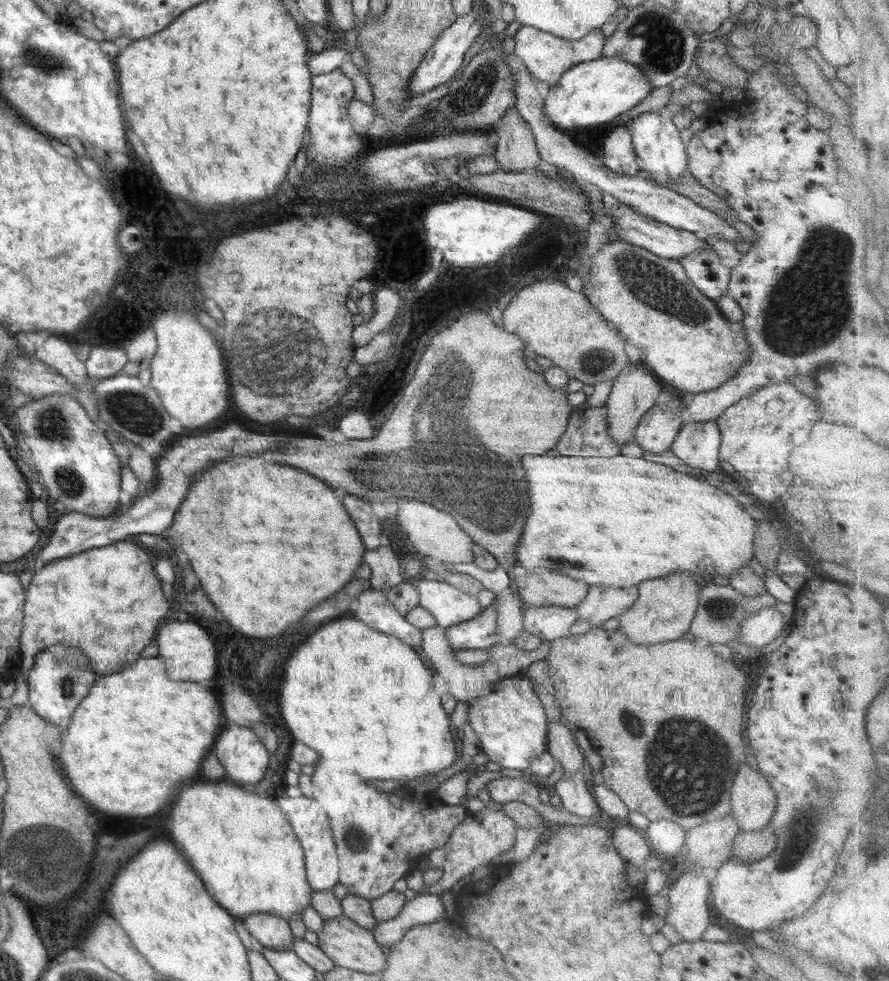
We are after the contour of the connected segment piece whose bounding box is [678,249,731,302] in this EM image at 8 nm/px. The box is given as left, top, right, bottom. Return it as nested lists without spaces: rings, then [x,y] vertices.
[[[702,249],[678,260],[684,267],[688,279],[696,285],[704,296],[714,302],[727,294],[731,269],[722,265],[720,257],[712,249]]]

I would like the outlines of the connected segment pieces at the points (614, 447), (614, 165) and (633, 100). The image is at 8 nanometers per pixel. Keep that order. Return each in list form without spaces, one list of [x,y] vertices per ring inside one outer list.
[[[585,404],[573,408],[564,434],[556,443],[562,456],[598,456],[610,458],[620,455],[619,444],[608,432],[607,408],[588,407]]]
[[[629,127],[614,128],[604,141],[603,152],[603,164],[610,170],[628,176],[640,175]]]
[[[600,58],[575,64],[564,72],[560,80],[549,88],[543,102],[543,114],[551,120],[551,125],[560,131],[570,128],[586,128],[610,122],[626,110],[634,108],[649,96],[653,86],[638,66],[619,58]]]

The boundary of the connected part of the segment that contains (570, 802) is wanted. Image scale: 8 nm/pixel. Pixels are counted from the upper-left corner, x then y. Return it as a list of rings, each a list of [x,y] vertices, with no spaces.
[[[581,770],[575,771],[571,778],[556,780],[554,788],[560,795],[562,806],[571,814],[589,817],[600,813],[596,799],[586,788]]]

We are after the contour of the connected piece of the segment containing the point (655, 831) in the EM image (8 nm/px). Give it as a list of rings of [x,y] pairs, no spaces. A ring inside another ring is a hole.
[[[651,822],[644,830],[644,835],[652,852],[664,857],[669,865],[678,859],[684,850],[686,831],[674,822]]]

